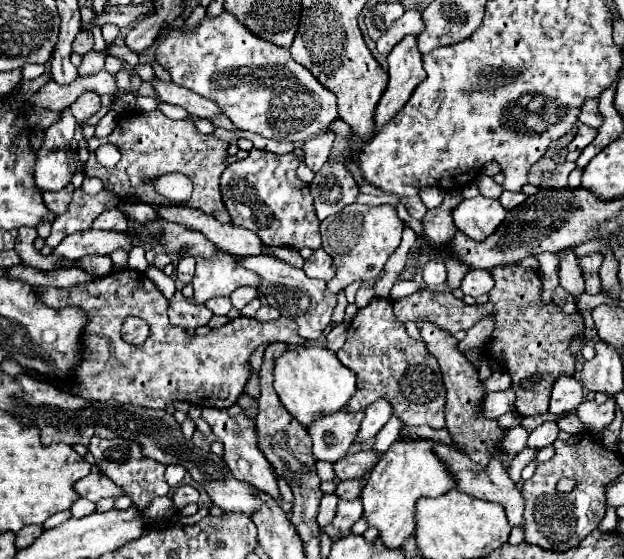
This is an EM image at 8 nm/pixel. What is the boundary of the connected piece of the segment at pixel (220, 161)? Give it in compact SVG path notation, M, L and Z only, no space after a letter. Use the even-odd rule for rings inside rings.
M154 109L150 113L124 115L124 117L120 117L116 129L106 137L106 143L112 143L120 149L122 159L118 161L118 165L112 169L104 169L96 161L96 155L90 153L90 159L84 165L84 175L102 179L102 183L108 191L116 191L116 195L122 195L122 197L136 195L136 191L140 191L140 199L146 203L170 205L170 203L162 203L162 199L154 191L152 179L178 171L178 173L184 173L194 183L194 193L192 193L190 201L186 203L188 207L196 207L204 213L224 209L218 183L220 183L222 171L228 167L228 163L226 163L228 143L216 139L214 135L198 133L190 119L174 121L174 119L168 119L158 109Z

